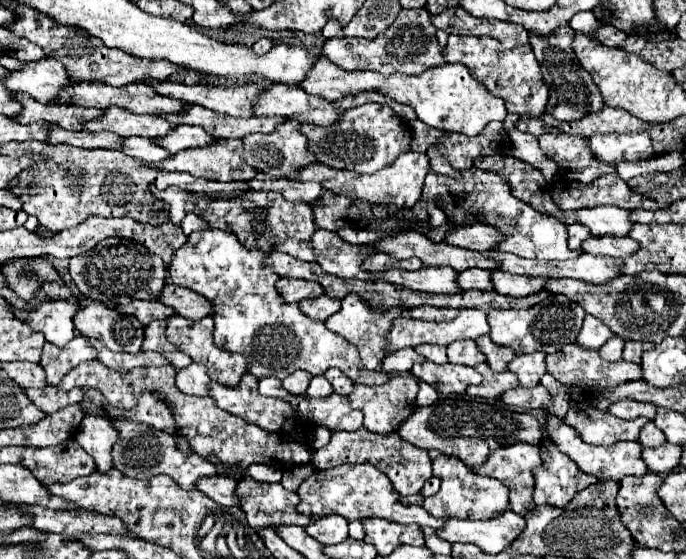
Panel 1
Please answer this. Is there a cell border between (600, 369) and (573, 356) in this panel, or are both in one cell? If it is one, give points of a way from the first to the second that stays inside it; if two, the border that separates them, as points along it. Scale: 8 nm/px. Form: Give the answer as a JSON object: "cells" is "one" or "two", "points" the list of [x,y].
{"cells":"one","points":[[591,368]]}

